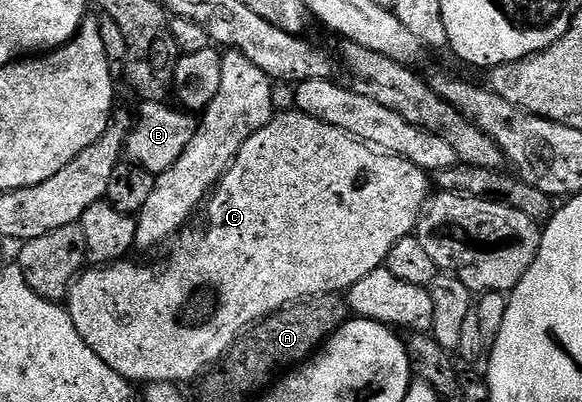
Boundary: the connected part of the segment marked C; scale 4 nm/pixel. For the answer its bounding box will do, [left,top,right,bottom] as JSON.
[67,109,431,385]

